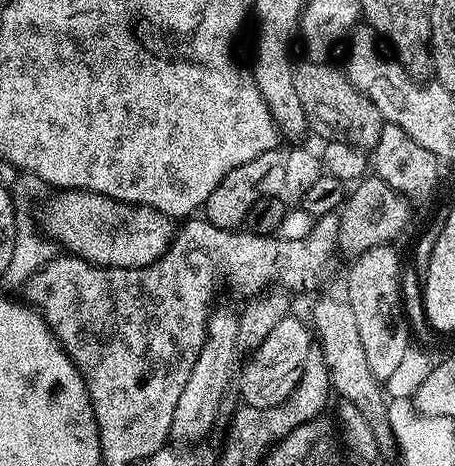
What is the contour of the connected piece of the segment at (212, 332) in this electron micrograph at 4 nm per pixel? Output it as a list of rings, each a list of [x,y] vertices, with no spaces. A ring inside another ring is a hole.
[[[216,306],[207,319],[206,337],[202,343],[201,353],[194,362],[189,378],[181,391],[173,411],[173,425],[171,436],[179,443],[181,441],[197,441],[208,435],[217,419],[223,399],[229,387],[235,355],[238,354],[237,333],[239,332],[239,318],[236,310]]]

